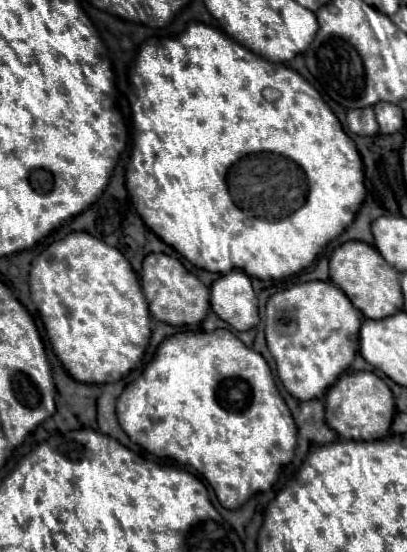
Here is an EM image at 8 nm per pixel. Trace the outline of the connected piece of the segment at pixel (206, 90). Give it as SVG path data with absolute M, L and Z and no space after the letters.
M195 22L175 38L149 38L140 46L130 82L134 90L130 95L133 154L125 172L125 186L143 222L191 264L221 274L227 274L233 268L241 268L249 276L261 280L285 278L307 268L317 258L317 254L353 222L365 198L361 156L355 148L355 142L343 132L341 122L337 120L323 96L297 70L285 64L275 66L265 58L255 56L251 50L231 40L227 34Z

